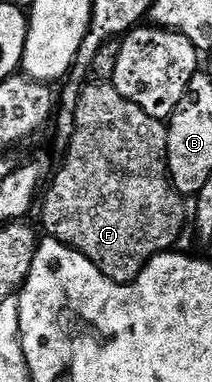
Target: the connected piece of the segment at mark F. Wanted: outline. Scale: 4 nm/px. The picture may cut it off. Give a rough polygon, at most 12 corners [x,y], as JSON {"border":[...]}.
{"border":[[84,84],[48,238],[118,285],[174,250],[189,205],[167,126]]}

